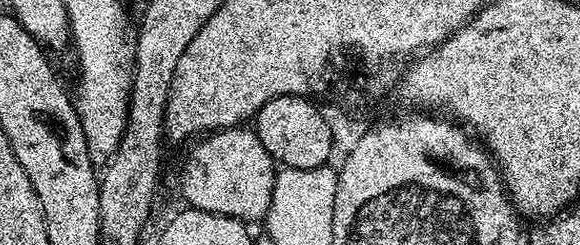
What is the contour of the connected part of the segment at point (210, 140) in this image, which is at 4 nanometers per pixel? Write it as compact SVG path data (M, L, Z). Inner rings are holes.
M243 125L229 126L226 130L217 130L201 137L196 147L184 158L184 167L180 170L180 190L189 207L193 210L205 210L211 214L225 214L227 218L238 218L245 224L253 224L265 217L274 196L274 180L278 173L277 163L273 162L270 152L262 148L255 129Z

